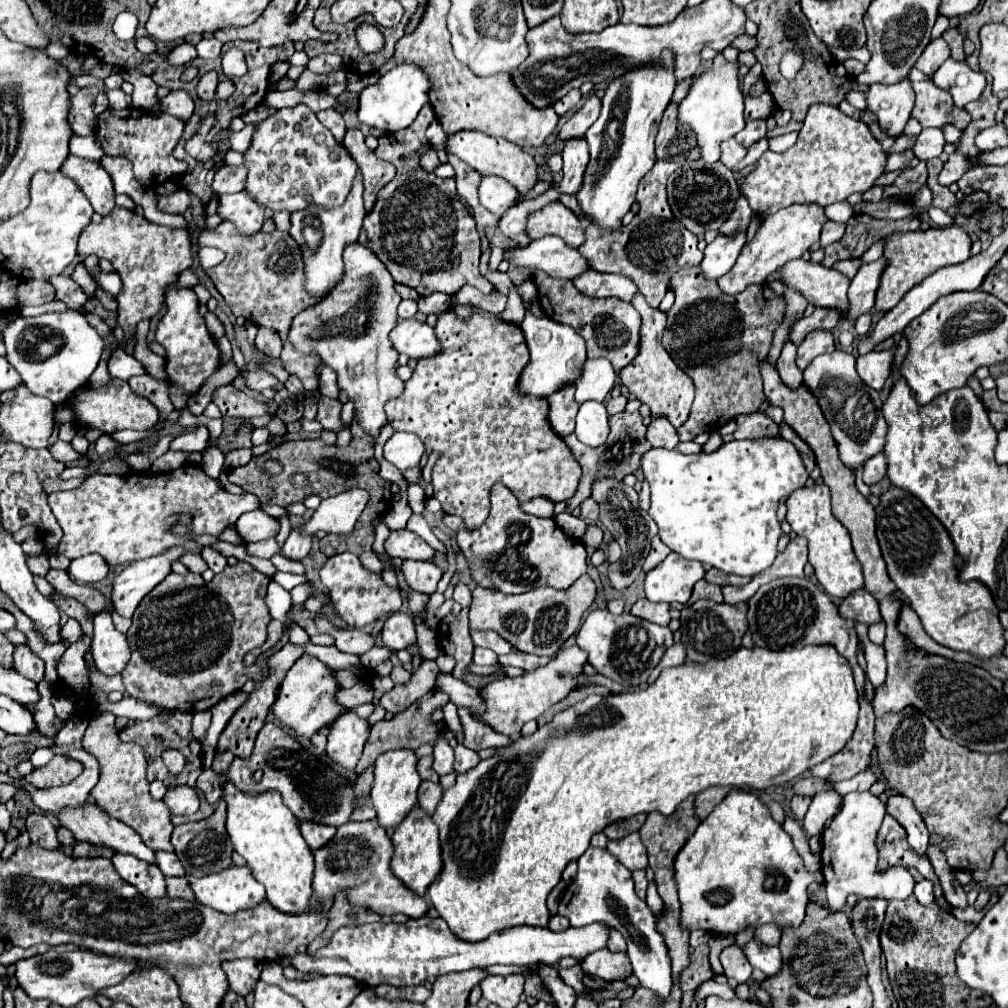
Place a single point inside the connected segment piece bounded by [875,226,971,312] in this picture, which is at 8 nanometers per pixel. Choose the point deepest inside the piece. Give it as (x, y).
(913, 256)

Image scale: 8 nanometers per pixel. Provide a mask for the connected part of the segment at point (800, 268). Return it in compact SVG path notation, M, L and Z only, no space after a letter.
M803 258L793 260L779 268L783 274L783 284L797 288L807 302L811 302L817 308L833 308L839 310L843 318L847 318L849 312L849 278L843 276L837 270L829 270L821 264L807 262Z

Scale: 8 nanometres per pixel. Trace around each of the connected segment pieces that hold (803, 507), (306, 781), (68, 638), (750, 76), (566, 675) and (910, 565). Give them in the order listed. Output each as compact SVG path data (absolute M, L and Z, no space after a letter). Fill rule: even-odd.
M815 484L811 488L803 486L787 498L787 522L797 536L809 540L809 562L815 568L815 576L833 598L843 600L849 592L863 588L863 572L857 556L851 548L851 538L847 528L831 512L831 496L825 484Z
M267 722L261 728L255 742L255 750L249 760L233 760L227 778L245 794L263 794L269 790L277 790L283 798L283 804L295 814L299 822L313 820L317 824L337 828L349 822L355 810L357 794L353 790L353 782L349 782L347 776L331 770L331 766L323 766L323 762L317 756L305 752L303 746L275 722ZM255 770L263 770L261 782L253 780Z
M69 618L69 620L67 620L67 624L61 628L61 636L63 636L63 640L65 640L65 642L77 642L77 640L81 640L83 632L81 632L79 622L77 622L77 620L73 620L73 618Z
M757 62L754 64L747 75L743 78L742 81L742 94L744 96L749 95L749 90L755 82L759 81L762 78L762 66Z
M569 646L569 648L559 650L551 658L549 664L539 666L535 670L529 670L523 676L517 676L517 678L503 676L503 678L489 682L479 692L487 704L485 712L475 716L475 720L479 720L481 724L493 728L495 732L499 732L503 736L509 736L509 738L519 736L525 722L537 719L549 706L567 698L567 694L579 686L577 676L583 674L585 664L587 664L587 652L577 648L577 646Z
M891 486L881 494L877 512L877 538L887 562L889 578L917 612L925 632L951 650L971 652L981 658L999 656L1005 646L999 610L989 588L981 582L959 582L953 564L955 546L943 524L925 508L925 504L907 490Z

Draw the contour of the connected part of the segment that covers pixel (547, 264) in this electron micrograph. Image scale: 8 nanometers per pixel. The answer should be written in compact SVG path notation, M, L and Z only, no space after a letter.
M543 236L533 240L525 248L513 248L505 252L507 262L515 262L517 270L525 280L531 280L531 270L541 268L553 278L577 278L581 272L589 270L589 260L577 252L577 248L567 246L557 236Z

